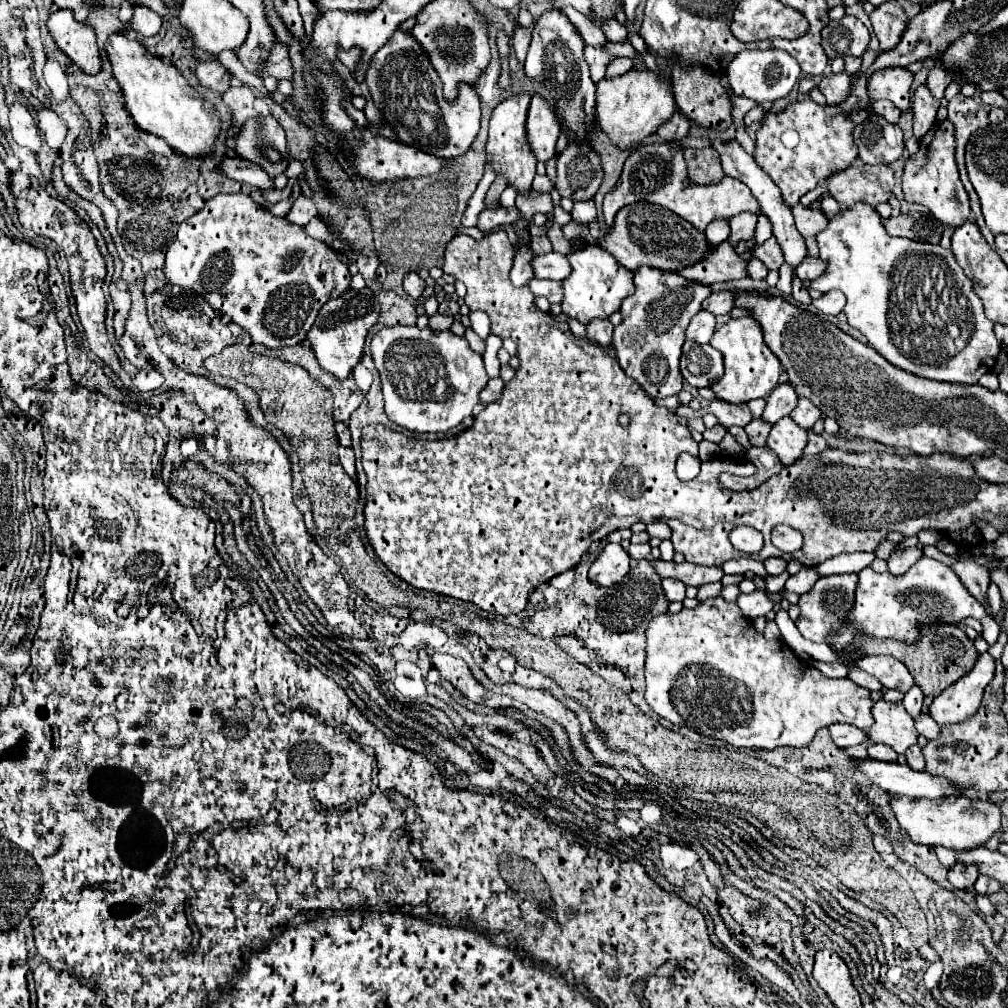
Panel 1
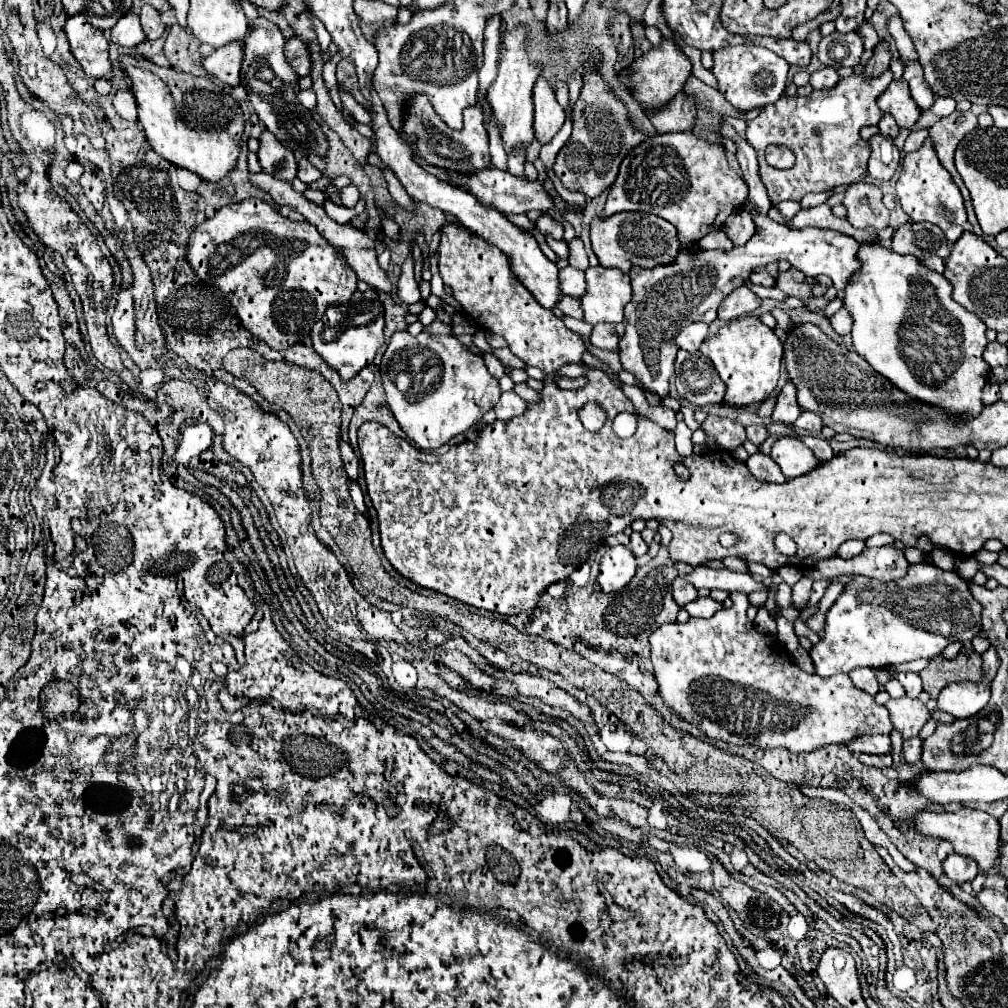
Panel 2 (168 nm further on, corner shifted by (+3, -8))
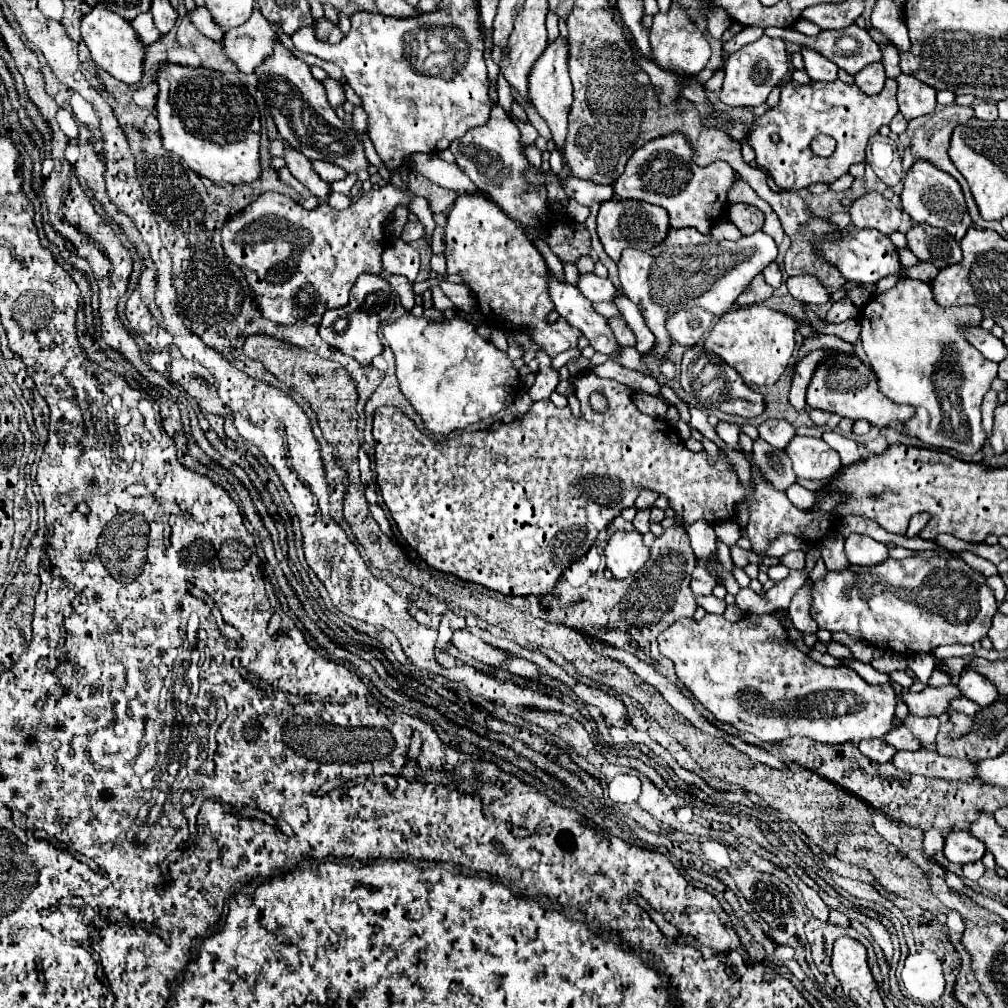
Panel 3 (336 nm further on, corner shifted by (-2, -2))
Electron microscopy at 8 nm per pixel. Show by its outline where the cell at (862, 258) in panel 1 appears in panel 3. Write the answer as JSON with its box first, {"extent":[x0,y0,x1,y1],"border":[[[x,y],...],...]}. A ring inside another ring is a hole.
{"extent":[861,279,997,455],"border":[[[905,279],[885,293],[871,299],[861,313],[861,343],[869,357],[871,369],[879,379],[879,389],[885,397],[895,403],[911,405],[917,413],[903,423],[903,433],[917,437],[931,447],[953,449],[963,455],[975,455],[987,445],[987,433],[981,425],[981,401],[989,391],[991,381],[997,377],[997,365],[985,361],[981,353],[963,337],[963,327],[977,327],[983,319],[981,309],[963,307],[941,307],[933,299],[931,285]]]}

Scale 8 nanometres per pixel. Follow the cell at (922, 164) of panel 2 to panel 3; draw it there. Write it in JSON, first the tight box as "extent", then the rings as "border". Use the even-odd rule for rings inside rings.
{"extent":[901,161,973,241],"border":[[[915,161],[913,167],[907,171],[905,185],[901,191],[901,209],[915,223],[929,223],[929,225],[935,225],[939,229],[945,229],[957,241],[961,241],[963,235],[967,233],[967,229],[973,225],[973,221],[967,213],[967,207],[965,207],[961,187],[957,185],[957,181],[951,175],[929,165],[927,161]]]}

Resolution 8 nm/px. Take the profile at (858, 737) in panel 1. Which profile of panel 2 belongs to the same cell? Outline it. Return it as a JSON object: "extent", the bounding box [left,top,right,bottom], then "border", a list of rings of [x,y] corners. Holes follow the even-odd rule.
{"extent":[846,735,890,753],"border":[[[862,735],[860,739],[852,739],[846,743],[852,753],[890,753],[890,737],[888,735]]]}

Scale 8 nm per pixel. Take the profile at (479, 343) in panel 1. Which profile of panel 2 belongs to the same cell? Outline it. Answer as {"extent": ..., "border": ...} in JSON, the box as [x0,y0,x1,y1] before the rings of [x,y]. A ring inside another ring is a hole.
{"extent":[484,353,505,379],"border":[[[485,353],[484,361],[490,374],[497,379],[505,375],[505,368],[500,368],[500,361],[491,353]]]}

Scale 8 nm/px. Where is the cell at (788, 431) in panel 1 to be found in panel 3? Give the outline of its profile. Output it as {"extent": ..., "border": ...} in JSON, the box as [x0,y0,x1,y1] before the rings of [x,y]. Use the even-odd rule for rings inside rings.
{"extent":[785,435,841,479],"border":[[[797,435],[785,451],[793,461],[793,471],[797,477],[831,479],[841,469],[839,453],[823,439]]]}

